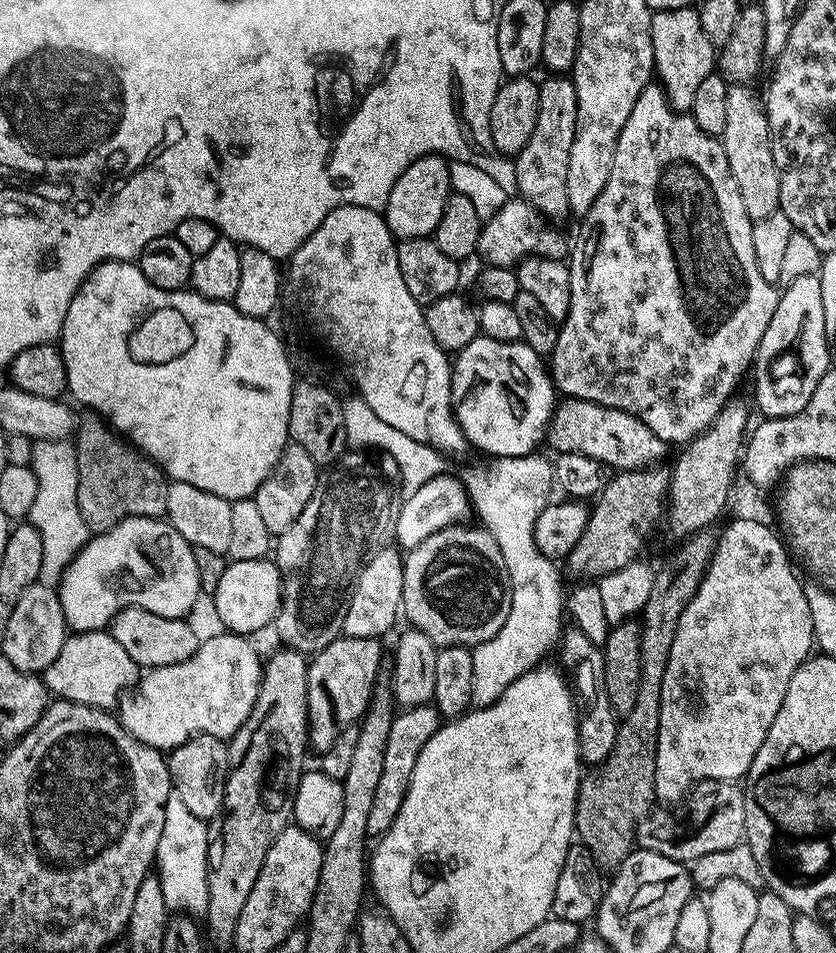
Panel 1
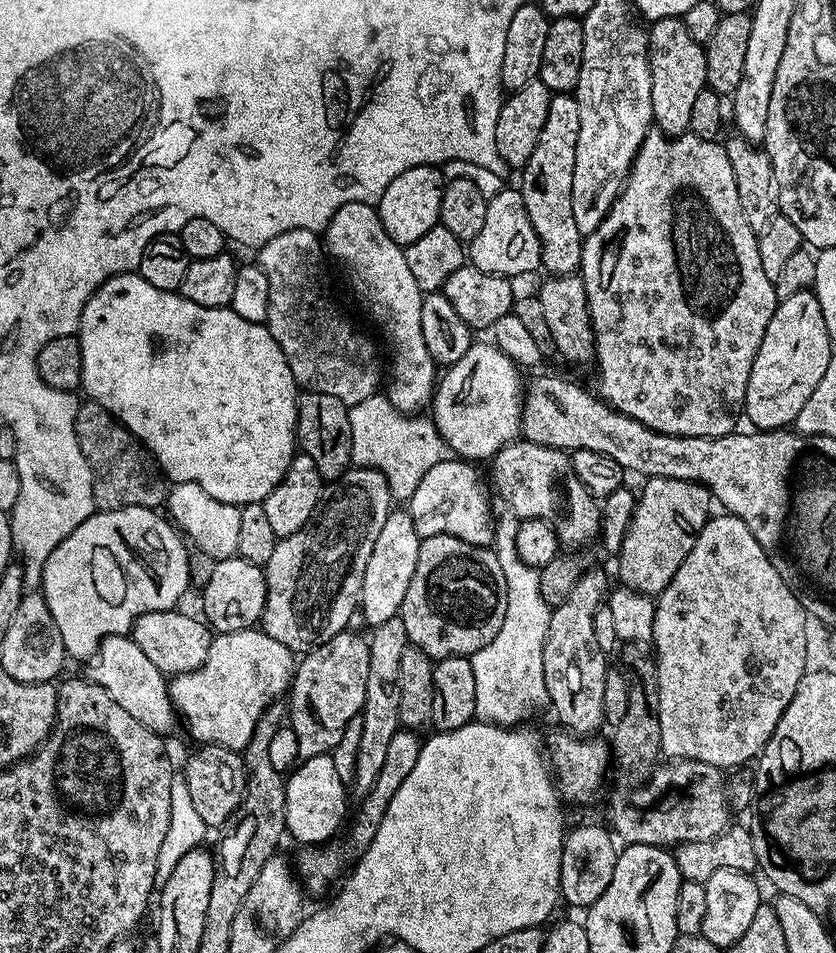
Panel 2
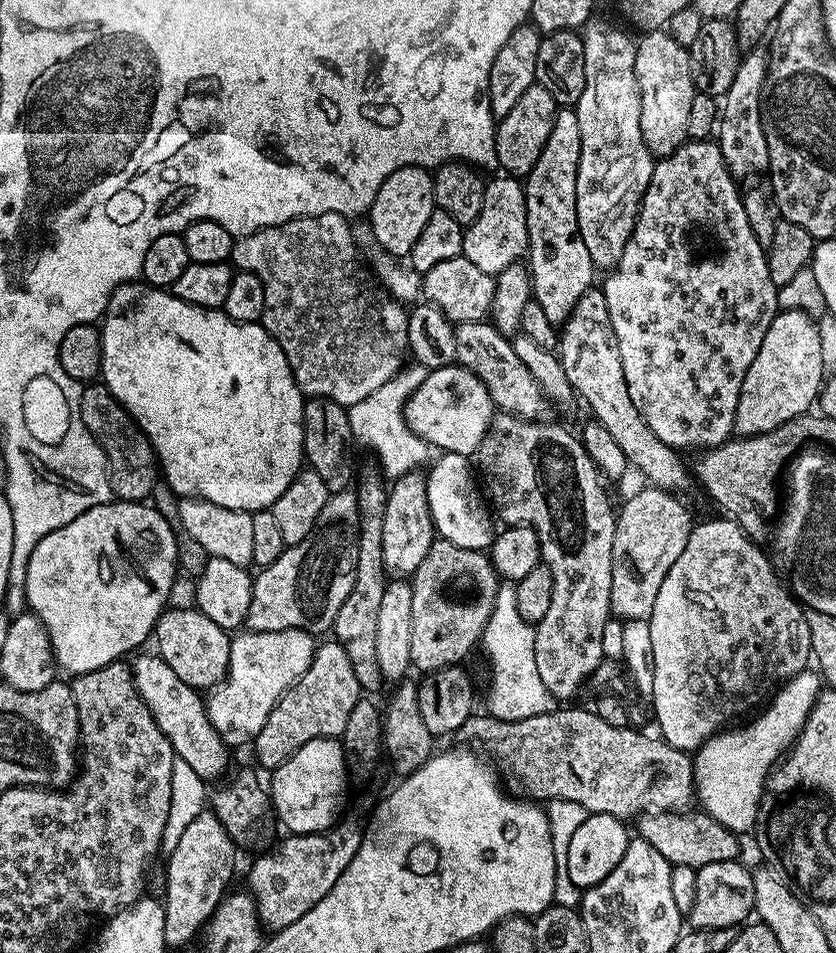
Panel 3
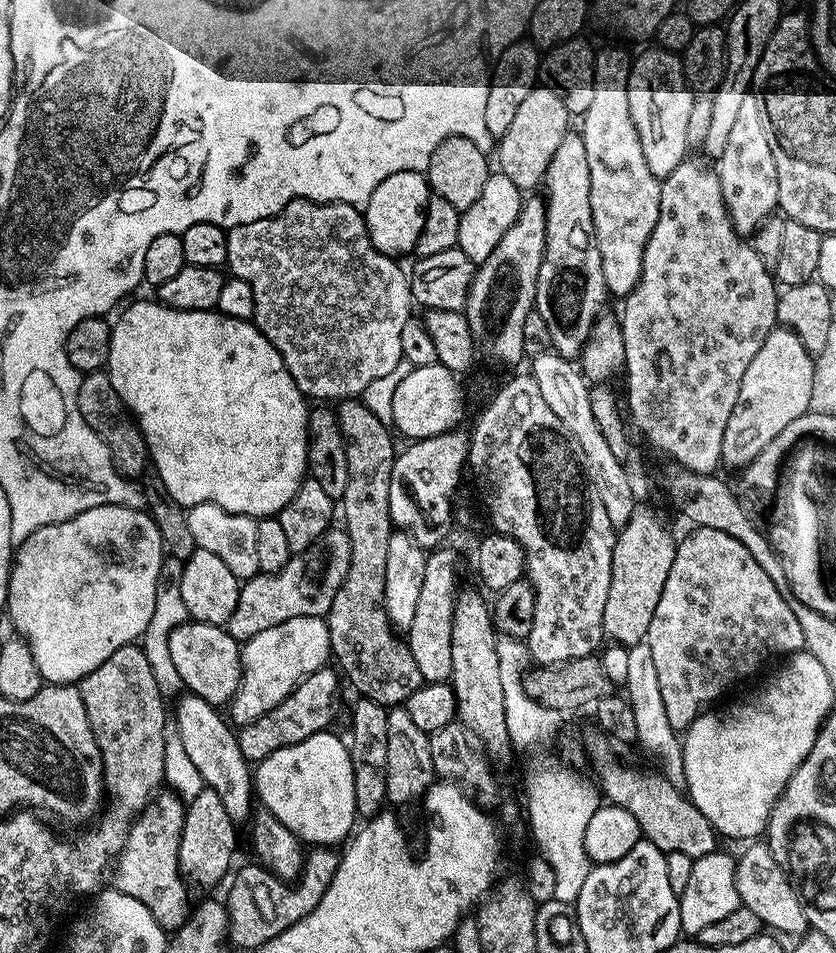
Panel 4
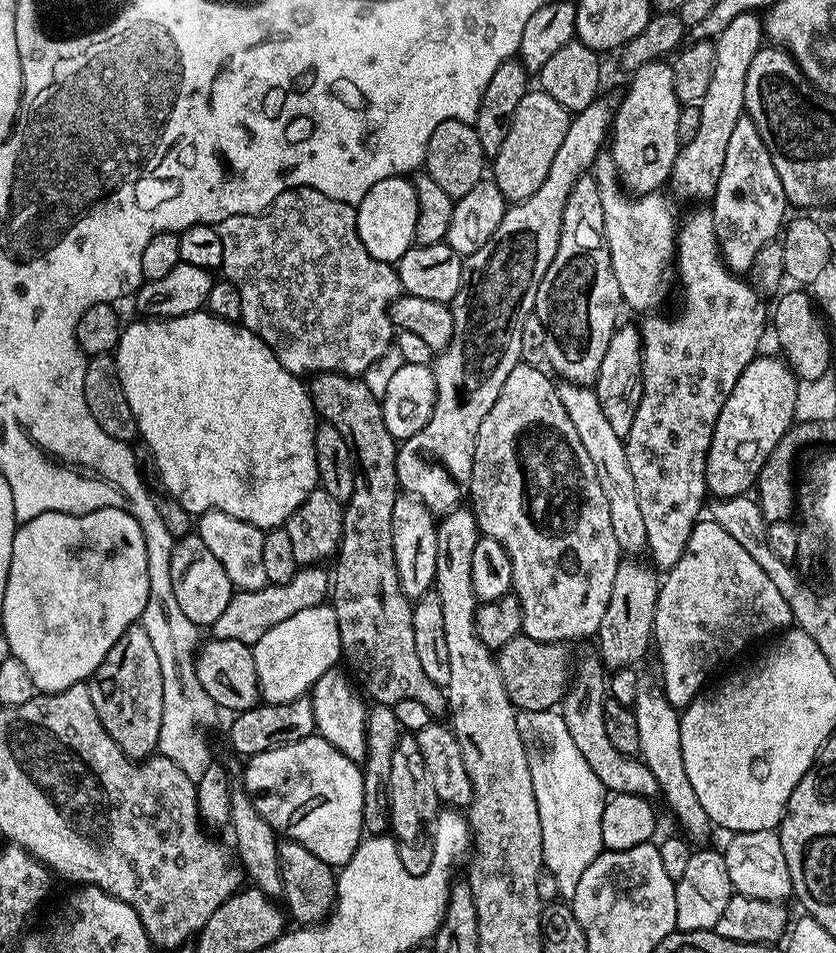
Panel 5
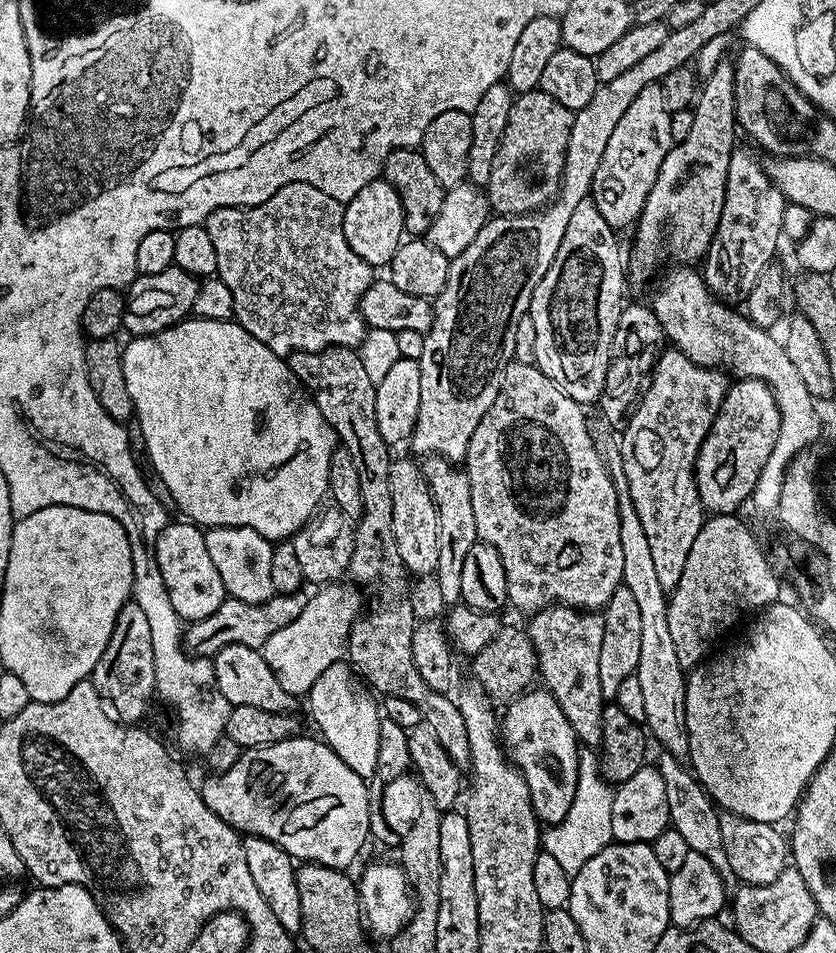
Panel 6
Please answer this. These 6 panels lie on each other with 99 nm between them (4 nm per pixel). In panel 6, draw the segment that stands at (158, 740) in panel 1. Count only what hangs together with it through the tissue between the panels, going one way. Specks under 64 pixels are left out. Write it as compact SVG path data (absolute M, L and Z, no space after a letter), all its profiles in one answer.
M348 582L321 587L309 595L306 606L290 626L270 634L262 649L264 660L282 682L282 690L307 694L315 679L332 663L341 663L348 651L348 632L362 612L362 592Z

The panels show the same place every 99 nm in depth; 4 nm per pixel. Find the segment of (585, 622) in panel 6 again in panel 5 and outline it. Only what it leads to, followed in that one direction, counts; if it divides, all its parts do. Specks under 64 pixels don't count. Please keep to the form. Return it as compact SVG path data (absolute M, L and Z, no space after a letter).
M595 655L588 656L574 668L574 683L564 693L564 699L558 705L558 716L564 720L566 729L574 738L579 752L586 758L587 765L601 779L609 793L634 794L656 798L660 796L660 787L650 774L644 761L636 756L624 756L610 742L606 735L606 718L604 717L604 702L606 699L606 669Z

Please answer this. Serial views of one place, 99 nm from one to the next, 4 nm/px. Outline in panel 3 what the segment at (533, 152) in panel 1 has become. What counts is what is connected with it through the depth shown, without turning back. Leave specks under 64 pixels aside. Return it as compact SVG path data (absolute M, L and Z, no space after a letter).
M572 106L561 107L554 118L554 130L550 130L550 138L546 138L546 146L542 146L542 154L538 154L534 170L530 170L523 181L528 227L526 267L530 273L530 292L535 304L542 306L553 326L563 325L577 302L593 287L594 265L590 250L586 250L580 237L576 214L576 183L581 154L582 130L578 130L576 109Z

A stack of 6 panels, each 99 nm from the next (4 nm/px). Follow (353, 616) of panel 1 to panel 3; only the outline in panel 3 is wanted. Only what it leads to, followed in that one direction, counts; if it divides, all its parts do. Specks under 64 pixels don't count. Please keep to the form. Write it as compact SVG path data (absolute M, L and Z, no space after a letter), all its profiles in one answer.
M413 470L391 485L386 514L382 522L382 558L385 573L395 574L400 578L411 577L418 566L422 566L422 558L434 543L434 529L431 512L427 504L427 486L419 471Z

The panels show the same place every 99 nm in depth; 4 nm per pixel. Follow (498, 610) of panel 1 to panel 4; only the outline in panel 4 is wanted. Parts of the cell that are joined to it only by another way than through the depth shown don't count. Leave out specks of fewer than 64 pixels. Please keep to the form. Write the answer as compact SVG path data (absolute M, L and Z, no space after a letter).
M441 546L428 557L426 579L422 582L422 591L418 597L418 610L414 614L410 630L406 633L408 649L414 663L418 665L418 674L422 674L425 684L451 681L454 658L450 658L450 634L457 595L456 556L448 546Z

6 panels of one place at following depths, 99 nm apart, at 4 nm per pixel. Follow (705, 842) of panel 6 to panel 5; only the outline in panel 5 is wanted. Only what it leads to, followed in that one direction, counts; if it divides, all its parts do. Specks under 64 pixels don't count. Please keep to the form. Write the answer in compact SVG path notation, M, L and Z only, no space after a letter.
M645 674L639 677L634 705L638 718L638 746L640 747L638 756L644 761L650 774L654 774L660 787L662 800L668 803L669 810L676 815L677 820L684 827L683 835L693 841L704 840L708 836L708 831L713 831L714 825L712 819L706 814L702 802L698 802L698 794L694 794L694 786L690 786L690 778L686 775L686 765L682 762L680 717L677 709L673 708L672 703L663 696L654 680L653 684L651 678Z

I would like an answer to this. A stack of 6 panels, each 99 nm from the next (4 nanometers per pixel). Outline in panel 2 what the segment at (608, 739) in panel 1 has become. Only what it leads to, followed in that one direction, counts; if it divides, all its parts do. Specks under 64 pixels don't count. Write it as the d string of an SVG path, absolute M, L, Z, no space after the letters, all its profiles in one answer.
M585 571L567 602L552 609L548 637L542 650L542 674L546 678L550 708L556 711L567 731L581 738L599 733L596 731L600 723L606 720L604 695L610 680L609 657L598 646L598 638L594 638L594 614L605 603L607 588L606 573Z

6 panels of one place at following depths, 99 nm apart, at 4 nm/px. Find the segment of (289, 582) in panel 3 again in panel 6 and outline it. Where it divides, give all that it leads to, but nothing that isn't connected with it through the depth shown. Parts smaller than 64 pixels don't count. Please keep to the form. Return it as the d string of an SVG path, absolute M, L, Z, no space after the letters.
M301 590L292 596L273 595L266 602L261 604L247 604L241 600L226 598L214 614L210 614L201 620L191 621L183 629L182 639L185 649L196 658L214 658L226 646L241 644L251 648L263 649L265 642L278 630L290 626L298 614L306 606L309 593Z

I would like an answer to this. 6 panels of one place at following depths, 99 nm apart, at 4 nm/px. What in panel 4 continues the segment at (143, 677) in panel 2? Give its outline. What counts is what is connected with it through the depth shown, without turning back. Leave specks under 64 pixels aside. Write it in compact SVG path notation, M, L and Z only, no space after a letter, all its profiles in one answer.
M191 694L181 695L180 698L176 712L174 708L174 726L178 730L178 738L182 738L182 747L194 761L194 766L198 766L205 788L214 790L214 794L222 798L226 814L230 814L236 825L243 825L254 811L254 772L238 746L238 735L233 725L225 717L225 721L220 717L221 709L217 705Z

